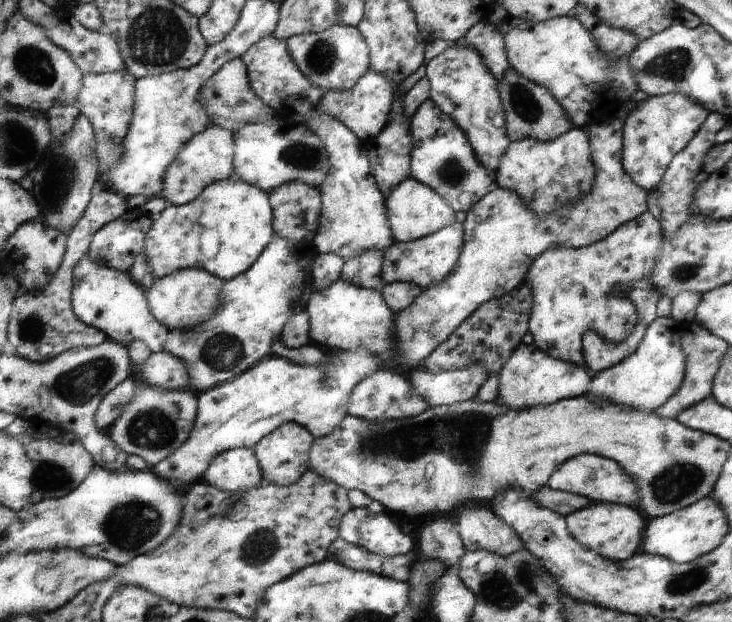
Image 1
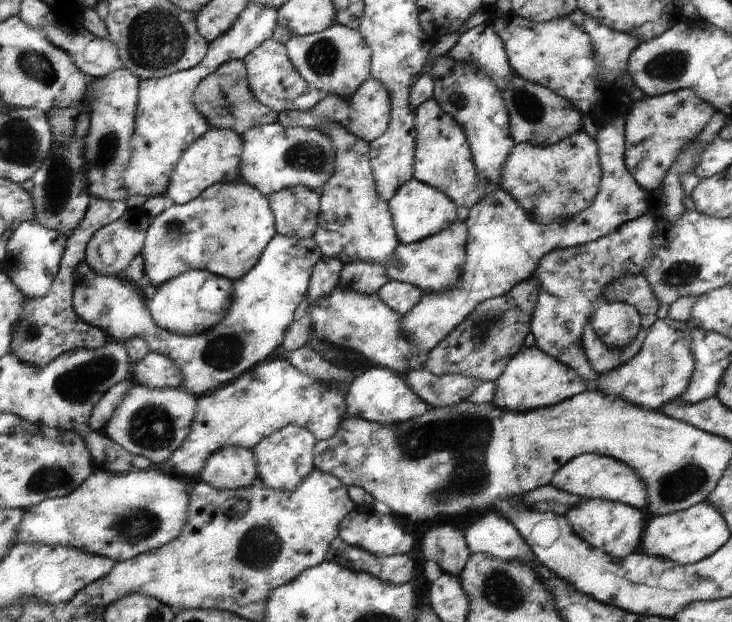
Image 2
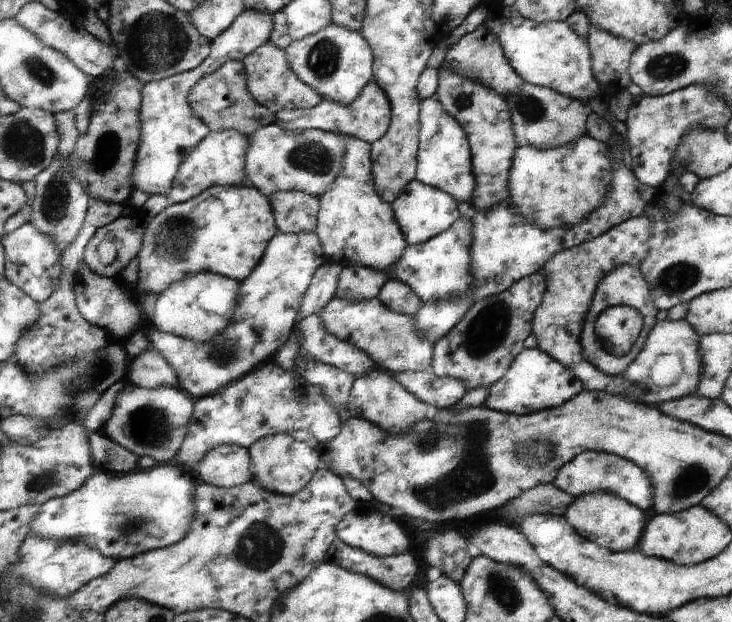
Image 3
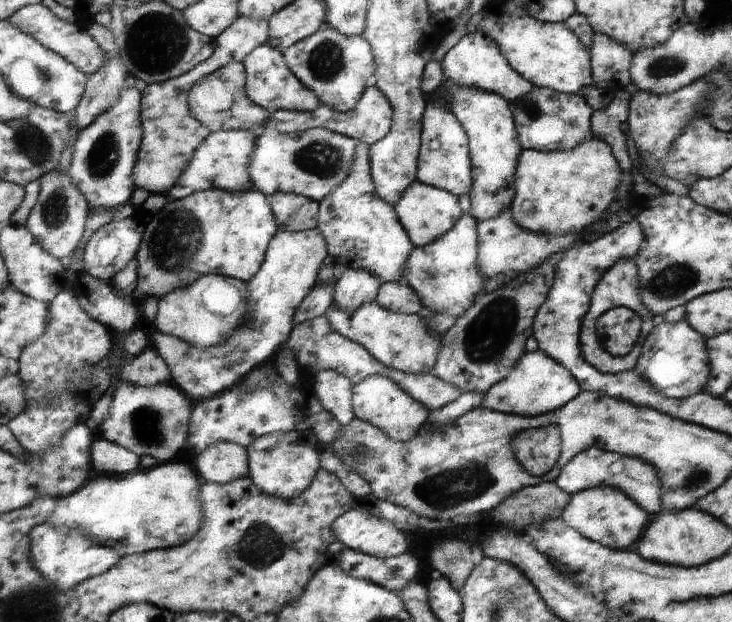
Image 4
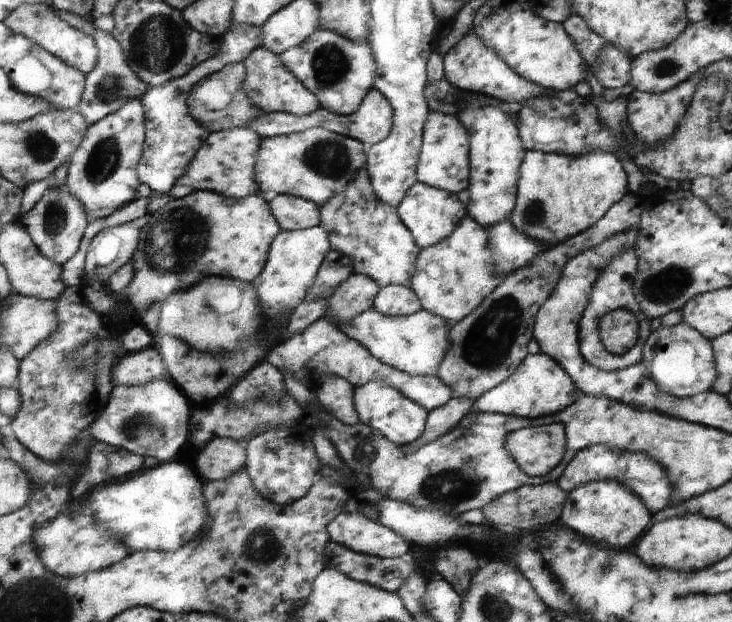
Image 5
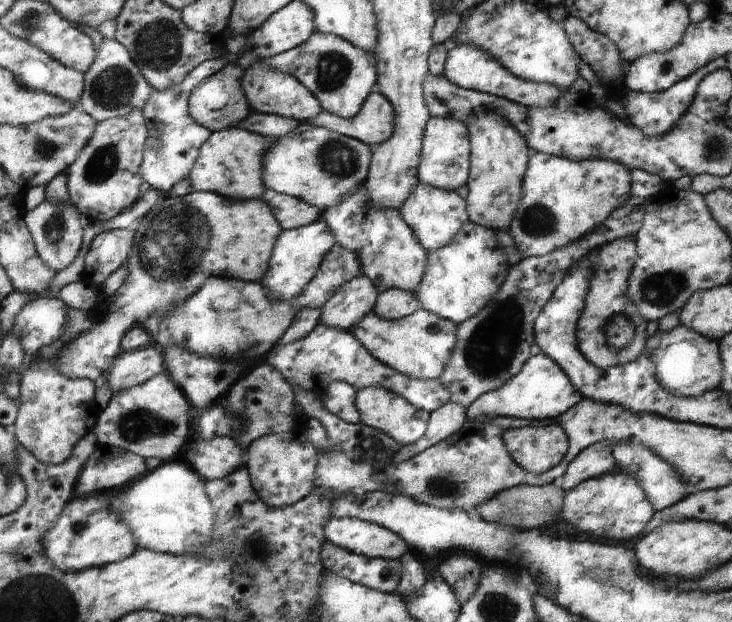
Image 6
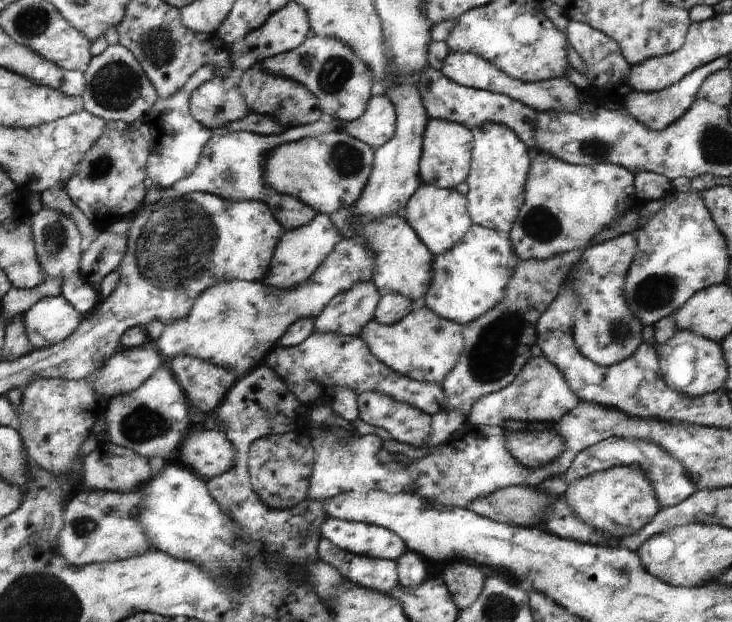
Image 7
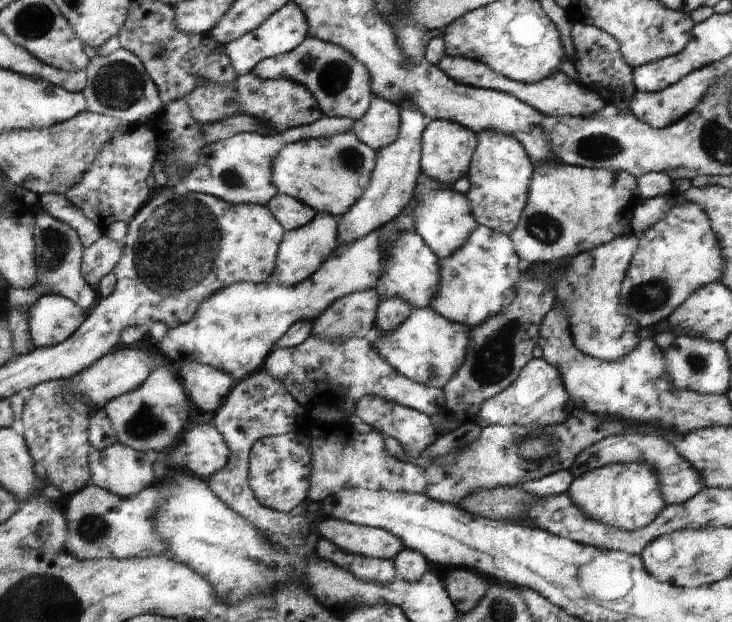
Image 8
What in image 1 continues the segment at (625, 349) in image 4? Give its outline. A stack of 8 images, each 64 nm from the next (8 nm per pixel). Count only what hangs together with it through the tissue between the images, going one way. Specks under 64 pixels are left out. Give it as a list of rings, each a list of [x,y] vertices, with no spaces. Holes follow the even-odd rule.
[[[649,209],[640,218],[618,227],[603,243],[580,248],[564,248],[564,246],[549,248],[534,260],[524,282],[528,288],[533,289],[534,302],[533,316],[530,319],[530,334],[533,336],[535,345],[550,356],[577,364],[580,368],[587,368],[582,350],[586,331],[594,331],[605,341],[616,344],[624,342],[636,326],[636,308],[631,301],[630,288],[635,286],[636,282],[653,276],[664,242],[661,223],[655,211]]]

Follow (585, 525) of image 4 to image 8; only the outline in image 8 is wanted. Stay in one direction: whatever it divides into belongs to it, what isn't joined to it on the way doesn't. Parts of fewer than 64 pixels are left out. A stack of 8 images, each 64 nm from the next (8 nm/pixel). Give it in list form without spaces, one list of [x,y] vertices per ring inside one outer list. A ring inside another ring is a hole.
[[[644,460],[608,464],[594,469],[576,477],[567,492],[578,508],[585,510],[586,515],[628,532],[648,526],[668,506],[657,473]]]

